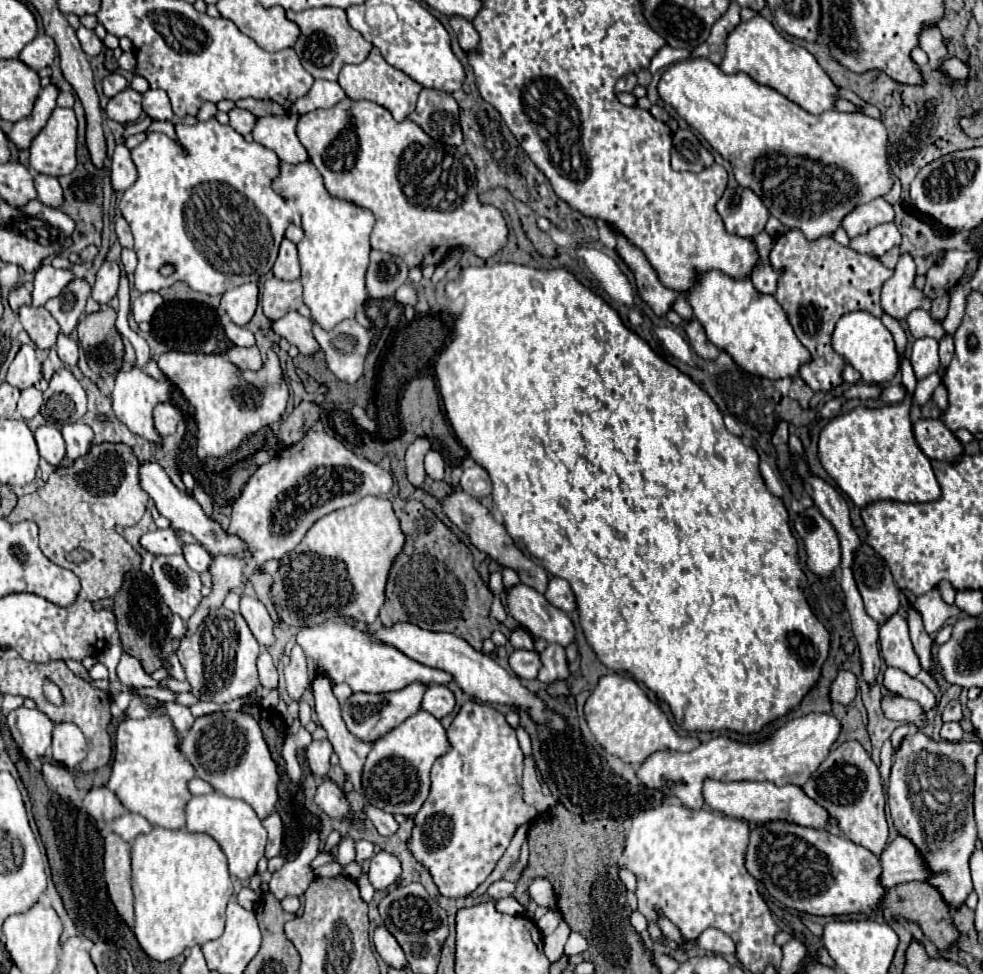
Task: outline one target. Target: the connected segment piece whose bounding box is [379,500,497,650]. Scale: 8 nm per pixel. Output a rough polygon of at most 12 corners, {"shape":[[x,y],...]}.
{"shape":[[419,500],[389,574],[381,622],[497,630],[469,546]]}

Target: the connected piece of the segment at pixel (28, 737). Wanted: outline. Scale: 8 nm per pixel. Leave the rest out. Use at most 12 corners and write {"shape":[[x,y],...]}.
{"shape":[[37,708],[7,714],[7,726],[29,762],[51,746],[53,722]]}

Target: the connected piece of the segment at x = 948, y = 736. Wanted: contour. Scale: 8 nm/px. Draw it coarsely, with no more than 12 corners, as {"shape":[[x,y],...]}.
{"shape":[[961,722],[943,724],[941,736],[959,742],[963,736]]}

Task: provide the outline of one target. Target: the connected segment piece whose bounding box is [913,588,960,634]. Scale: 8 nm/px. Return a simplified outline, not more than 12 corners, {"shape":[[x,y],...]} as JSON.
{"shape":[[937,588],[919,596],[913,608],[921,614],[927,634],[960,614],[941,600]]}

